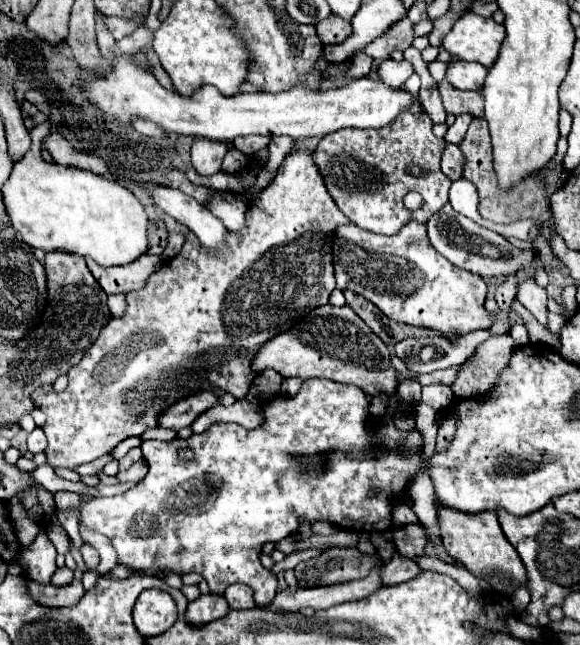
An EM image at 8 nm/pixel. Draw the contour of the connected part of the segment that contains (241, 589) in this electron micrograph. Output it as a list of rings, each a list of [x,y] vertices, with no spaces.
[[[236,583],[232,587],[228,587],[224,591],[224,597],[230,605],[230,609],[250,609],[254,607],[254,599],[252,599],[252,589],[250,587],[244,587],[242,583]]]

